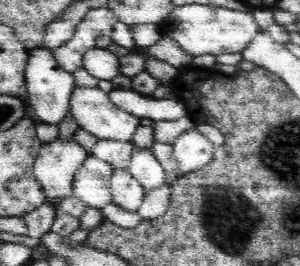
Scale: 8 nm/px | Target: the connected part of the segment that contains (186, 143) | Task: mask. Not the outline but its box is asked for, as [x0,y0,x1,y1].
[173,130,214,174]

